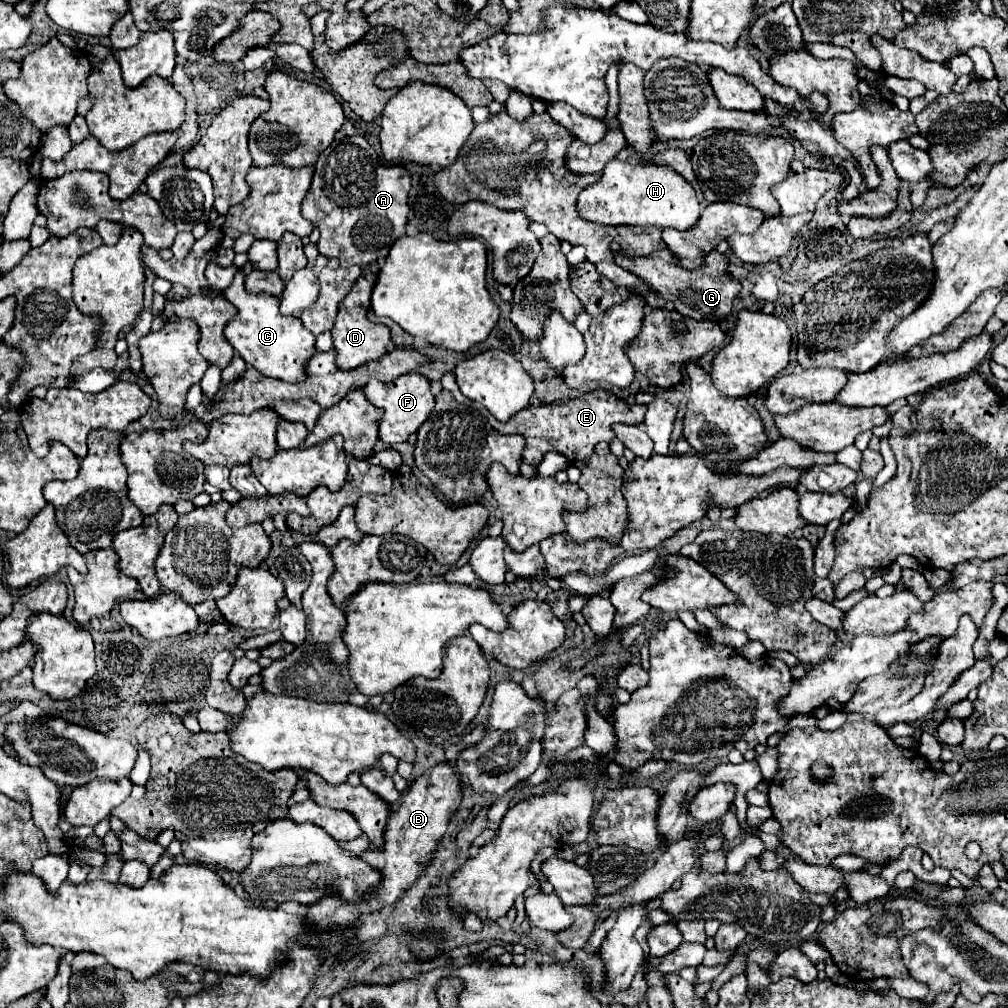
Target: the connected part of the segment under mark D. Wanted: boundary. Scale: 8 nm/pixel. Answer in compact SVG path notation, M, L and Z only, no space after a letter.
M378 263L366 265L362 269L358 281L354 283L352 291L340 303L340 311L338 311L334 329L332 329L332 339L334 339L334 349L336 349L336 365L340 369L354 369L354 367L360 367L362 363L380 359L388 351L388 347L390 347L390 329L386 325L372 323L368 319L370 295L372 295L378 271L380 271Z

